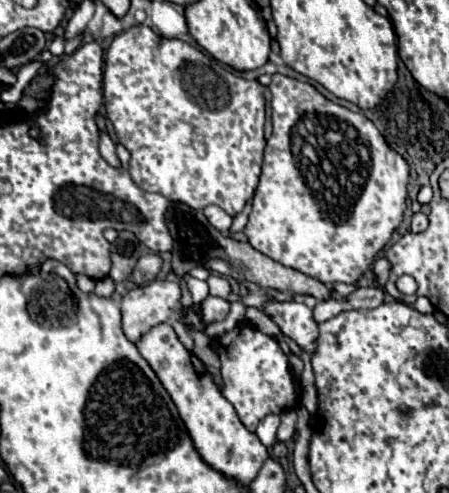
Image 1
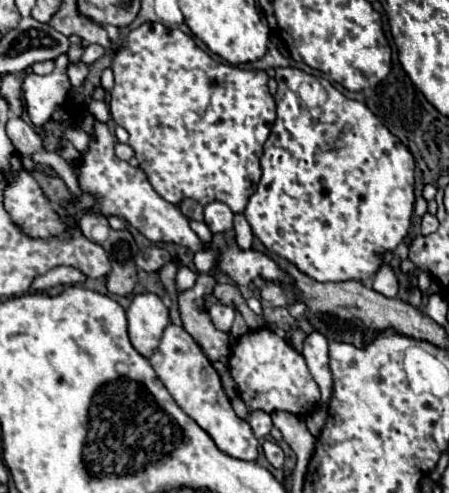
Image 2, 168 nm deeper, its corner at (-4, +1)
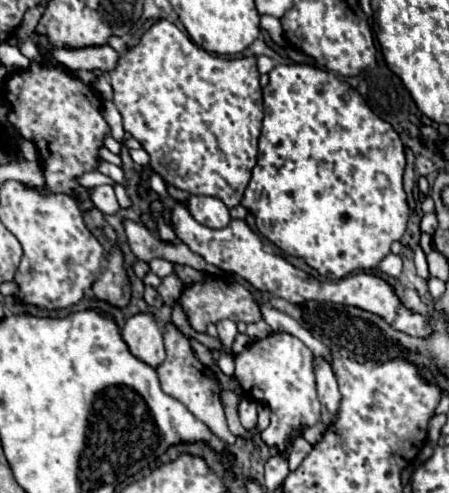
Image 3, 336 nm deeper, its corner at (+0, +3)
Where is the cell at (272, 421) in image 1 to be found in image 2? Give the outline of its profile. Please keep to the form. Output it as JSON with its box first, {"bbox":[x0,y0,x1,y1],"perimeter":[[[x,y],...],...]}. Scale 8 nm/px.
{"bbox":[247,411,273,439],"perimeter":[[[251,411],[251,415],[249,415],[247,421],[249,421],[251,431],[253,431],[253,435],[255,435],[257,439],[269,437],[269,431],[271,431],[273,423],[271,423],[271,417],[269,417],[265,411]]]}

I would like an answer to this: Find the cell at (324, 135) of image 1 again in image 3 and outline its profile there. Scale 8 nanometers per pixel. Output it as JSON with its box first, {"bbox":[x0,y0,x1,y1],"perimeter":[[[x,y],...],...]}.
{"bbox":[245,65,409,281],"perimeter":[[[277,65],[269,73],[269,85],[263,89],[263,105],[265,105],[265,117],[263,117],[261,137],[259,137],[259,157],[253,169],[253,177],[245,189],[245,209],[249,209],[255,215],[259,233],[269,241],[273,241],[283,253],[305,259],[309,267],[313,267],[321,277],[327,277],[331,281],[343,279],[351,271],[355,273],[355,271],[377,269],[377,265],[389,255],[391,243],[403,237],[409,219],[409,203],[407,203],[407,193],[403,189],[403,173],[405,173],[407,157],[399,135],[393,131],[393,127],[387,121],[381,121],[381,117],[377,117],[367,107],[365,99],[349,83],[337,79],[333,73],[319,69],[315,65]]]}

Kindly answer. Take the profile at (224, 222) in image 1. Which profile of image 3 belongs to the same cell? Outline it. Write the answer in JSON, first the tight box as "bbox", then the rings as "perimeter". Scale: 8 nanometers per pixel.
{"bbox":[187,195,231,229],"perimeter":[[[193,195],[187,201],[187,209],[201,225],[207,225],[211,229],[227,227],[229,221],[231,221],[229,209],[217,197],[197,197],[197,195]]]}

